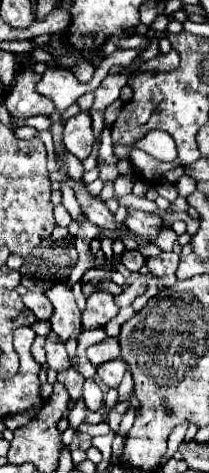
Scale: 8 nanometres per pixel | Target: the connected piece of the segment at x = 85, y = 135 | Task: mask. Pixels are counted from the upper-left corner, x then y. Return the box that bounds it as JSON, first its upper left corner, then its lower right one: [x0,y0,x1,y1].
[64,111,94,161]

